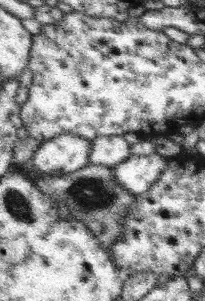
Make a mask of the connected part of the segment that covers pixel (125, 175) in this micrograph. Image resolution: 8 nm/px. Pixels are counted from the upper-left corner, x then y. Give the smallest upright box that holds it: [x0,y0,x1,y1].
[113,155,169,195]

